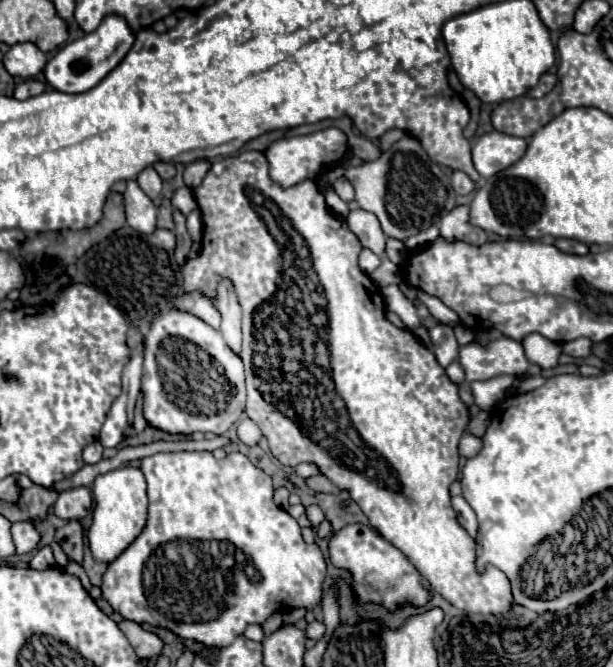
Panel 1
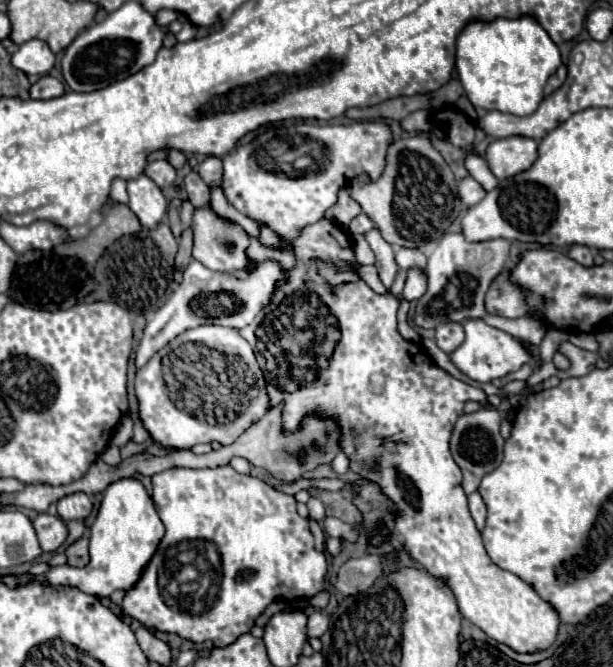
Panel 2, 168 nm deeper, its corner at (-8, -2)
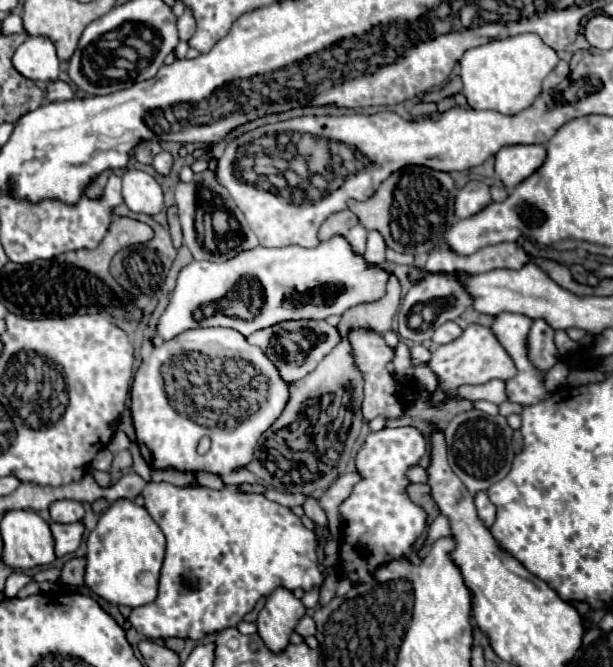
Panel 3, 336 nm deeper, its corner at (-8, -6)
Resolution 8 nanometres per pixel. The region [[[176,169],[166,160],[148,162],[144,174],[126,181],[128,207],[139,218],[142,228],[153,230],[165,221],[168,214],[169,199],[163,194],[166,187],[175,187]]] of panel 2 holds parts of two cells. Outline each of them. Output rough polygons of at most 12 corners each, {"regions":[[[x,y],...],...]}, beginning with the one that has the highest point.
{"regions":[[[166,160],[148,162],[144,175],[165,191],[178,172]],[[147,175],[126,181],[142,228],[165,221],[169,199]]]}

